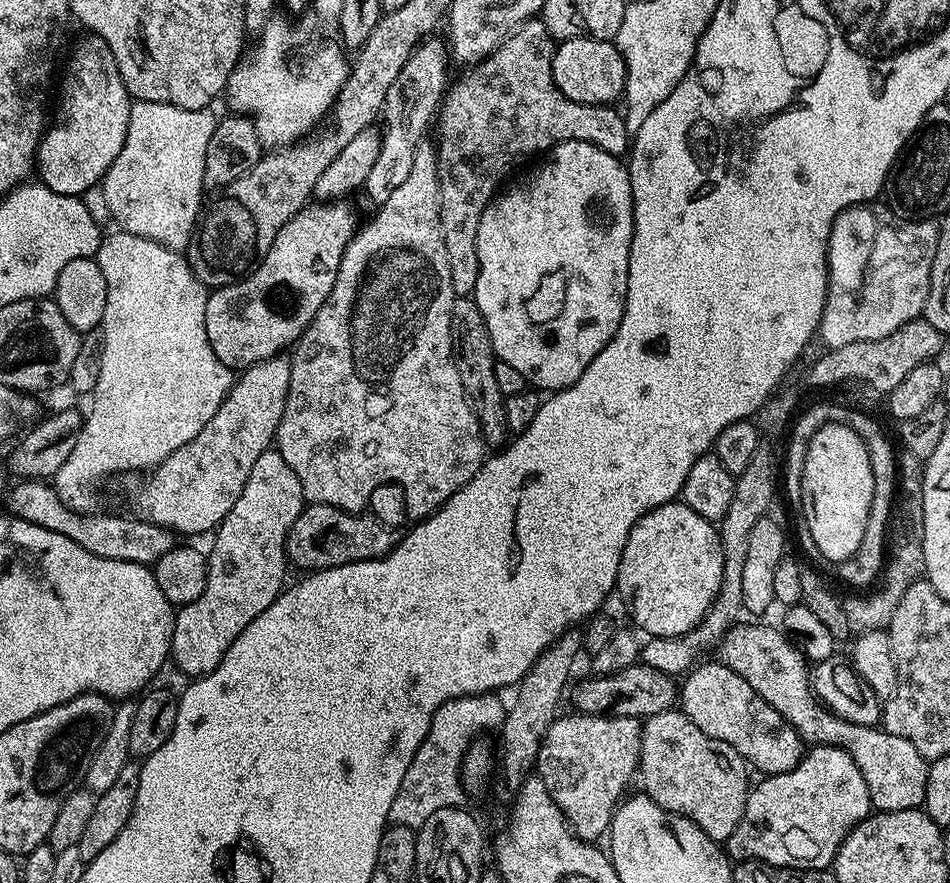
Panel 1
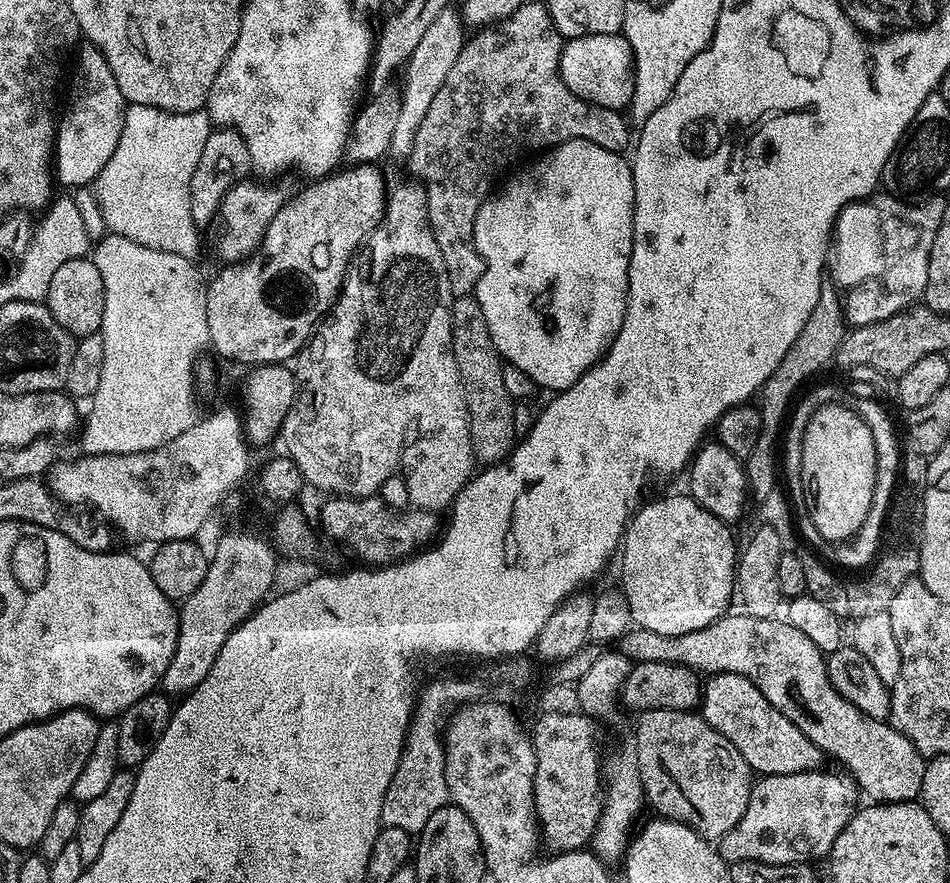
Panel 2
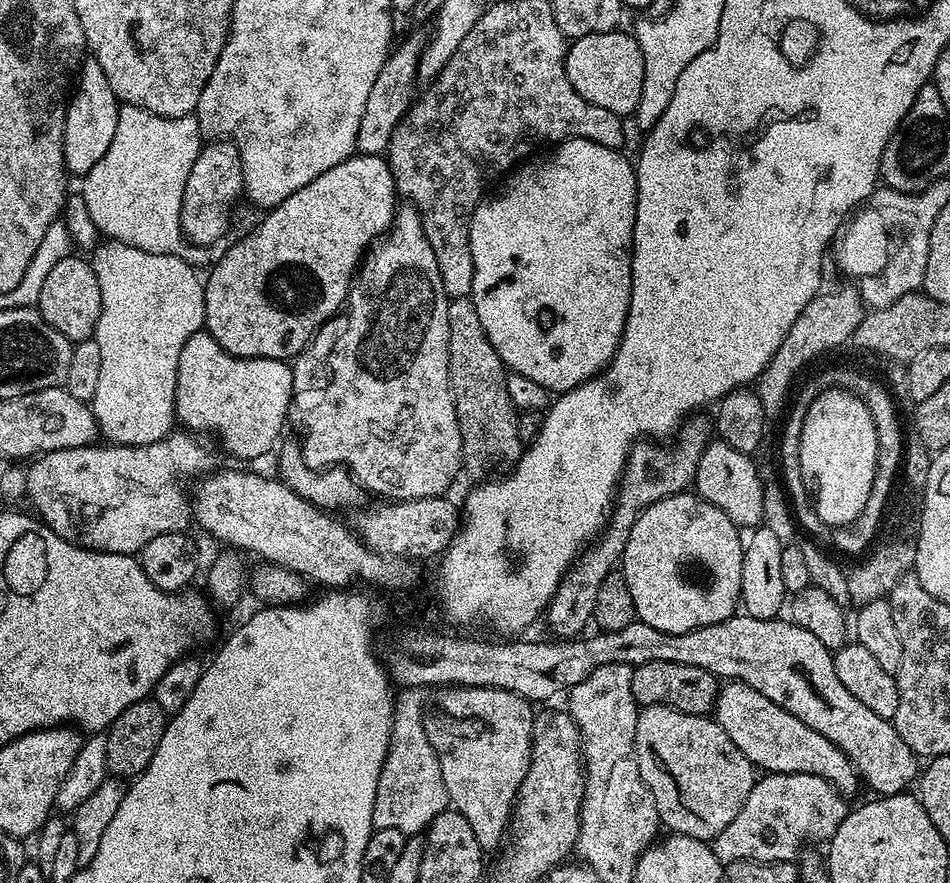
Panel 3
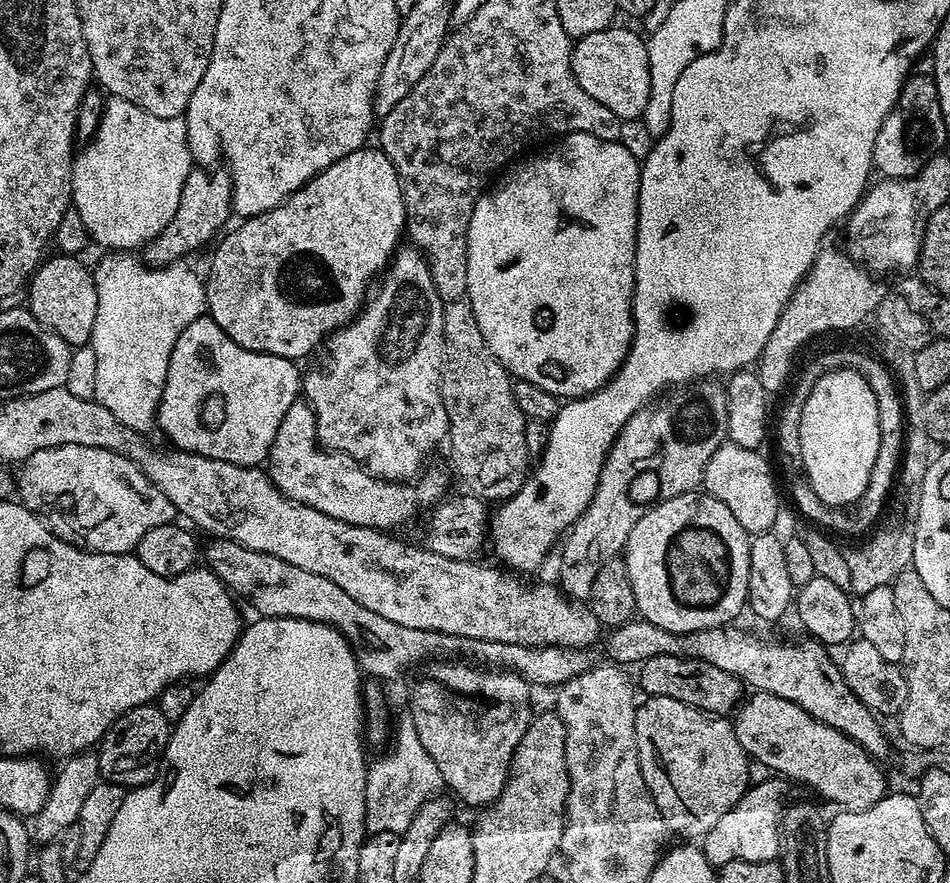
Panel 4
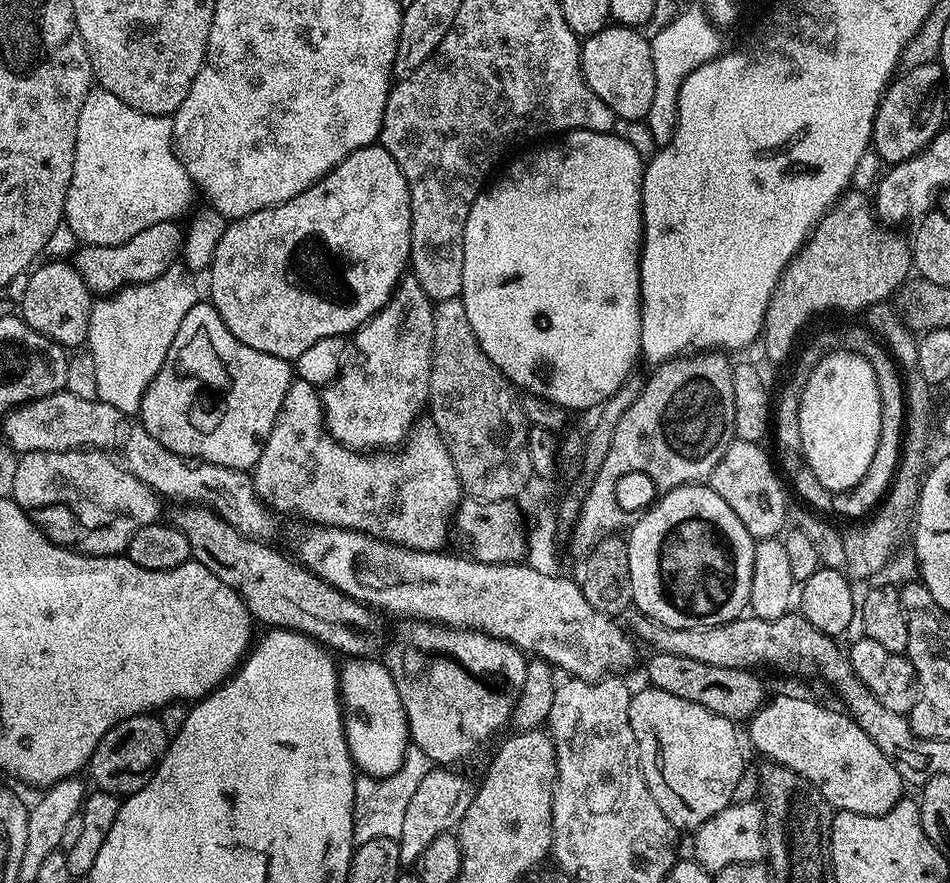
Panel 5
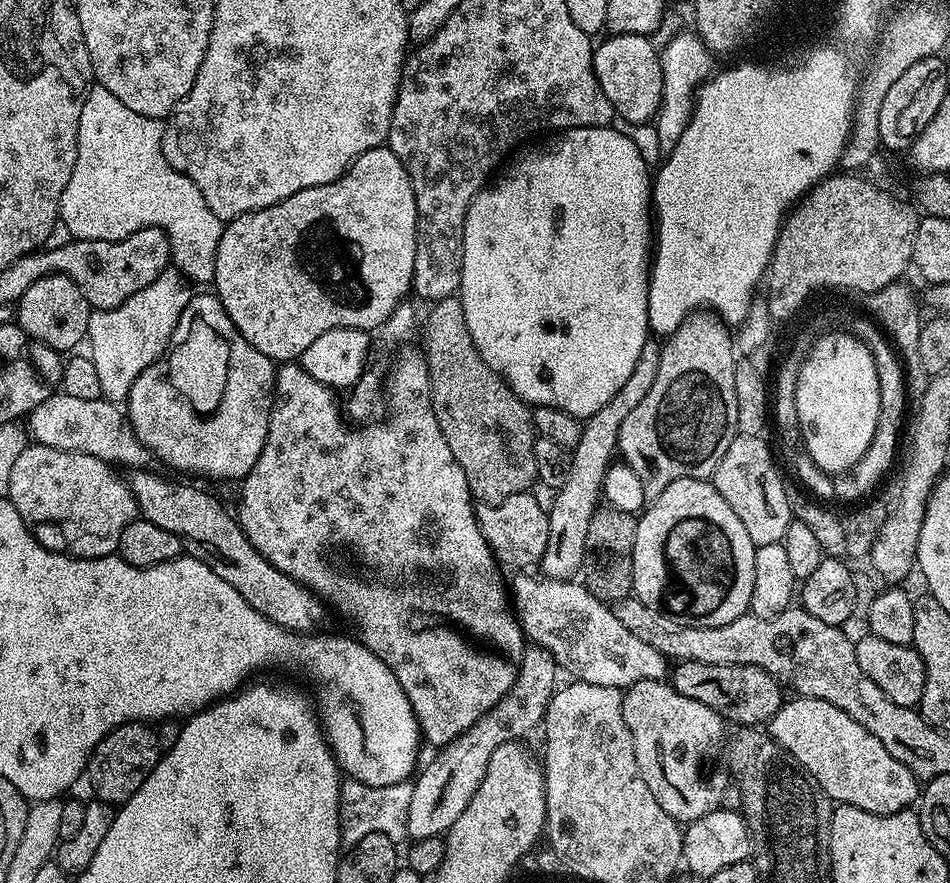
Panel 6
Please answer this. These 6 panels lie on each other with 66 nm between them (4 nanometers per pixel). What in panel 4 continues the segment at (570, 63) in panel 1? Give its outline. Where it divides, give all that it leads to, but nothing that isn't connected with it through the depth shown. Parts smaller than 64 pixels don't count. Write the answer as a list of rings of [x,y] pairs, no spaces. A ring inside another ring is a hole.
[[[619,26],[598,30],[598,34],[586,34],[573,43],[572,73],[578,86],[582,86],[594,102],[602,102],[620,121],[639,121],[643,117],[646,102],[650,102],[650,58],[643,35],[640,37]]]

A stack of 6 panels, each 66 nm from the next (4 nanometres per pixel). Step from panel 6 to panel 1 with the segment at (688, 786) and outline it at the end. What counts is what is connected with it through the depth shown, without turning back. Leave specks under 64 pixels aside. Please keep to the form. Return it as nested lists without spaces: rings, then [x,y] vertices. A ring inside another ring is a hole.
[[[669,710],[643,721],[638,769],[639,779],[644,779],[643,795],[674,814],[690,818],[711,840],[726,842],[738,830],[750,791],[748,772],[749,765],[734,746],[702,734],[684,712]]]

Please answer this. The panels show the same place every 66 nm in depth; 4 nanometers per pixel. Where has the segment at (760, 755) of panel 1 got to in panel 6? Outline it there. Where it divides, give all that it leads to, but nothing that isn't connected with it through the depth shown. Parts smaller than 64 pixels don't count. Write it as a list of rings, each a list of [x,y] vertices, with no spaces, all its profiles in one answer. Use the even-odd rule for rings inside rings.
[[[809,696],[785,699],[766,728],[772,739],[836,804],[858,806],[858,810],[885,816],[911,809],[917,803],[922,788],[916,775],[902,766],[866,726],[858,726],[850,714],[830,702]]]

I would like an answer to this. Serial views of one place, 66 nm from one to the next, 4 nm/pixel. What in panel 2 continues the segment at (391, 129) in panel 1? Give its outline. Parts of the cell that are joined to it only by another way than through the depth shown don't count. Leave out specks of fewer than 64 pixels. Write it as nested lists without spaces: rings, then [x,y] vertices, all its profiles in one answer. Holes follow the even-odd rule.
[[[455,7],[442,10],[438,18],[430,27],[422,33],[422,39],[418,46],[414,46],[414,54],[410,54],[408,63],[402,69],[404,85],[399,85],[400,109],[398,110],[398,122],[394,126],[394,138],[392,139],[391,155],[406,158],[414,146],[414,138],[418,134],[418,126],[422,126],[422,118],[426,118],[426,110],[430,110],[430,102],[434,102],[434,94],[446,82],[446,74],[458,62],[458,54],[462,54],[466,39],[466,25],[461,13]]]

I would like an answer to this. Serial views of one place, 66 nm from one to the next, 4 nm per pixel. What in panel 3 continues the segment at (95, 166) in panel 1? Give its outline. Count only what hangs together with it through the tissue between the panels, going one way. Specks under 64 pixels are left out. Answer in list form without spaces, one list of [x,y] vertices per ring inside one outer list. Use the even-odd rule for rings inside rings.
[[[88,58],[83,61],[82,71],[74,84],[74,91],[71,93],[66,118],[64,119],[64,166],[72,174],[83,174],[96,165],[98,158],[106,154],[110,148],[110,142],[114,140],[114,130],[118,130],[118,114],[122,105],[117,100],[114,90],[110,90],[110,82],[98,62]]]

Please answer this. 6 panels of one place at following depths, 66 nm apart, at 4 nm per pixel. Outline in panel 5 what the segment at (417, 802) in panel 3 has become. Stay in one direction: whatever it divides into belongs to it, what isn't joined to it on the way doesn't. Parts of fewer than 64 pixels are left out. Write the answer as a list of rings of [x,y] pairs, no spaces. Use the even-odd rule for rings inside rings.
[[[409,747],[400,768],[389,776],[357,775],[354,782],[354,810],[352,811],[352,843],[370,842],[370,838],[390,838],[399,841],[402,834],[402,821],[406,815],[406,806],[410,806],[410,797],[422,778],[430,770],[430,761],[422,750]]]

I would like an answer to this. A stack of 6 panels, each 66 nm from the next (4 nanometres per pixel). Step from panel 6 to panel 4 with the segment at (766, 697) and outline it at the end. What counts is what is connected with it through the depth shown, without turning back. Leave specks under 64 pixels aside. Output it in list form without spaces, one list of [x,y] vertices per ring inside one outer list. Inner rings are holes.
[[[670,654],[655,656],[639,665],[638,672],[640,672],[638,688],[641,693],[644,691],[645,697],[678,698],[678,702],[686,702],[686,706],[694,706],[698,710],[709,712],[712,716],[727,717],[735,713],[746,692],[745,685],[734,674],[721,670],[718,666],[710,666],[710,662],[702,662],[685,656],[671,656]]]

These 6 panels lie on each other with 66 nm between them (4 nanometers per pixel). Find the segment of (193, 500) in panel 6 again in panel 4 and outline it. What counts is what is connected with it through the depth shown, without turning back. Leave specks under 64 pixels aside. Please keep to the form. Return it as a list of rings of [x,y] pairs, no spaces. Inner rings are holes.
[[[216,538],[211,543],[208,548],[209,562],[206,564],[208,571],[214,573],[241,601],[249,600],[260,616],[313,620],[337,628],[355,652],[361,673],[368,675],[369,672],[380,680],[392,680],[423,660],[435,661],[436,652],[441,652],[444,658],[463,657],[476,666],[513,672],[532,686],[562,685],[570,678],[588,671],[594,664],[593,653],[587,648],[527,648],[510,642],[486,642],[445,632],[398,626],[398,622],[390,622],[390,618],[382,618],[382,614],[374,614],[374,610],[366,610],[366,606],[354,602],[354,598],[350,598],[342,586],[330,582],[330,578],[322,578],[322,574],[310,574],[310,570],[290,566],[290,562],[282,562],[282,558],[250,550],[232,540]]]

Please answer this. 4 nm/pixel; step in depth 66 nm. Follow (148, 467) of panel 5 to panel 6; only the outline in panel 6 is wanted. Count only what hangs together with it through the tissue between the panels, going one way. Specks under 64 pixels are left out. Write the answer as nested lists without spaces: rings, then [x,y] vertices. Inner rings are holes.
[[[61,391],[46,398],[26,417],[26,431],[33,441],[54,450],[81,452],[107,460],[113,466],[127,470],[144,470],[153,463],[154,457],[145,444],[134,434],[132,423],[122,411],[119,403],[111,400],[90,398],[70,398]],[[121,464],[121,465],[120,465]]]

